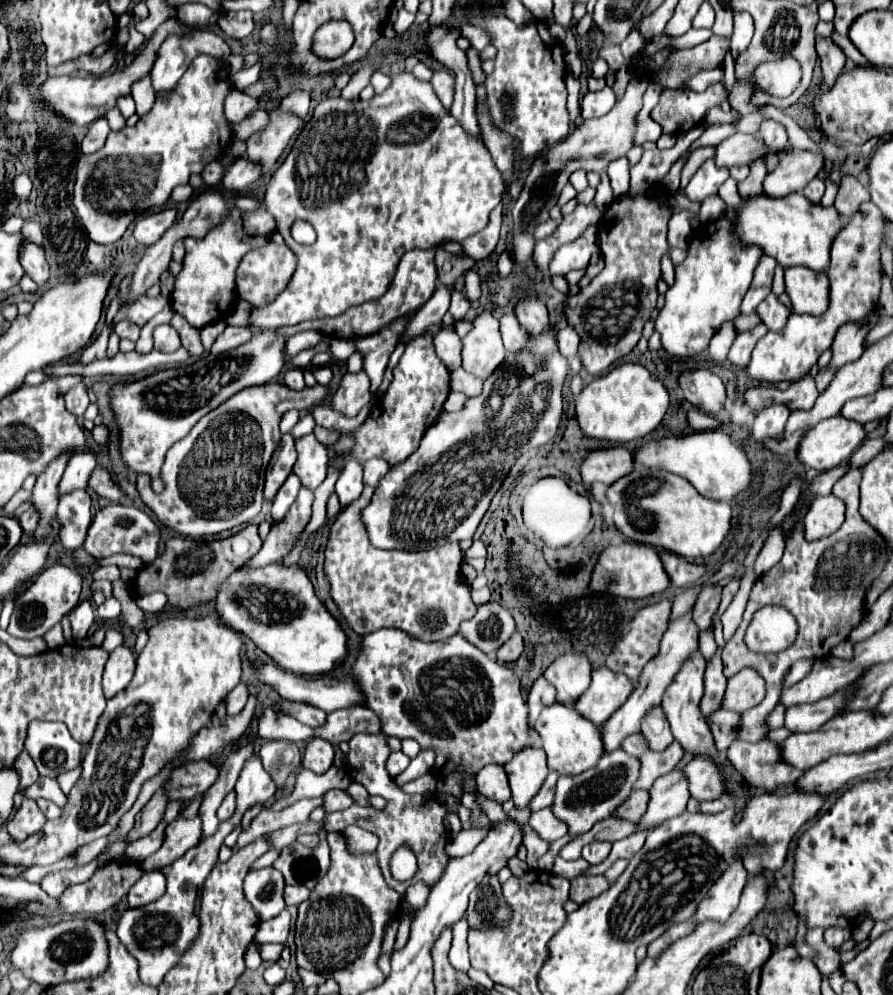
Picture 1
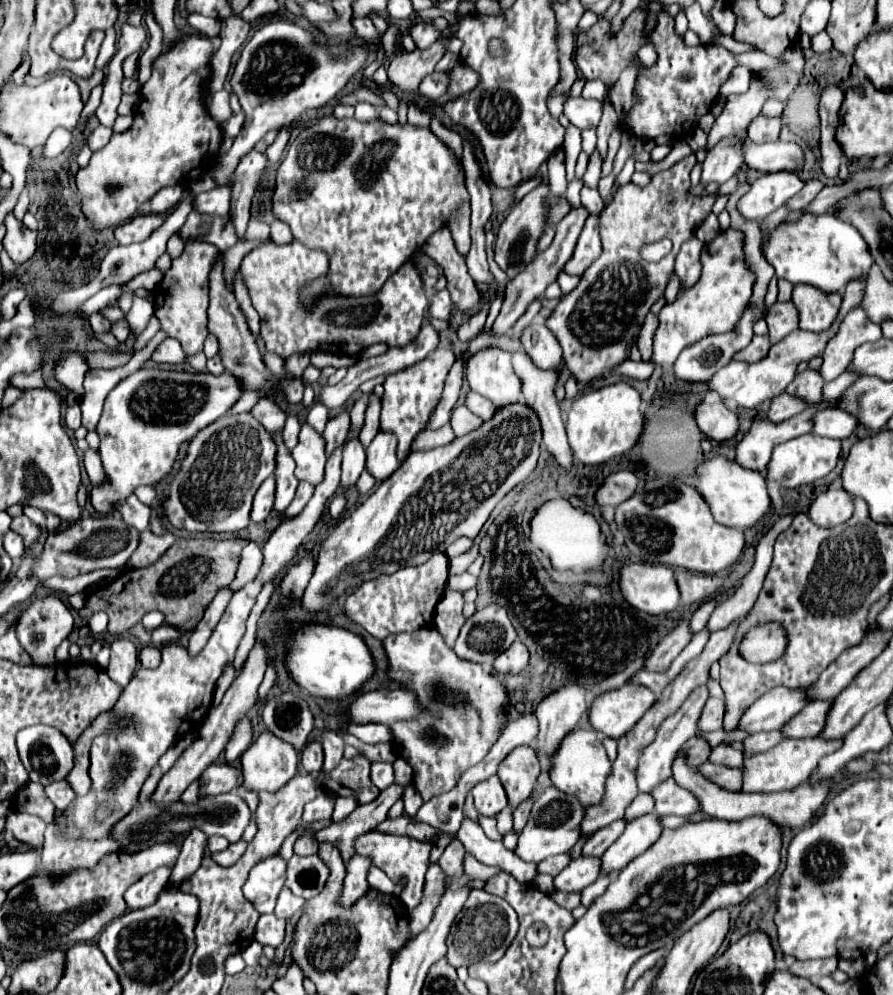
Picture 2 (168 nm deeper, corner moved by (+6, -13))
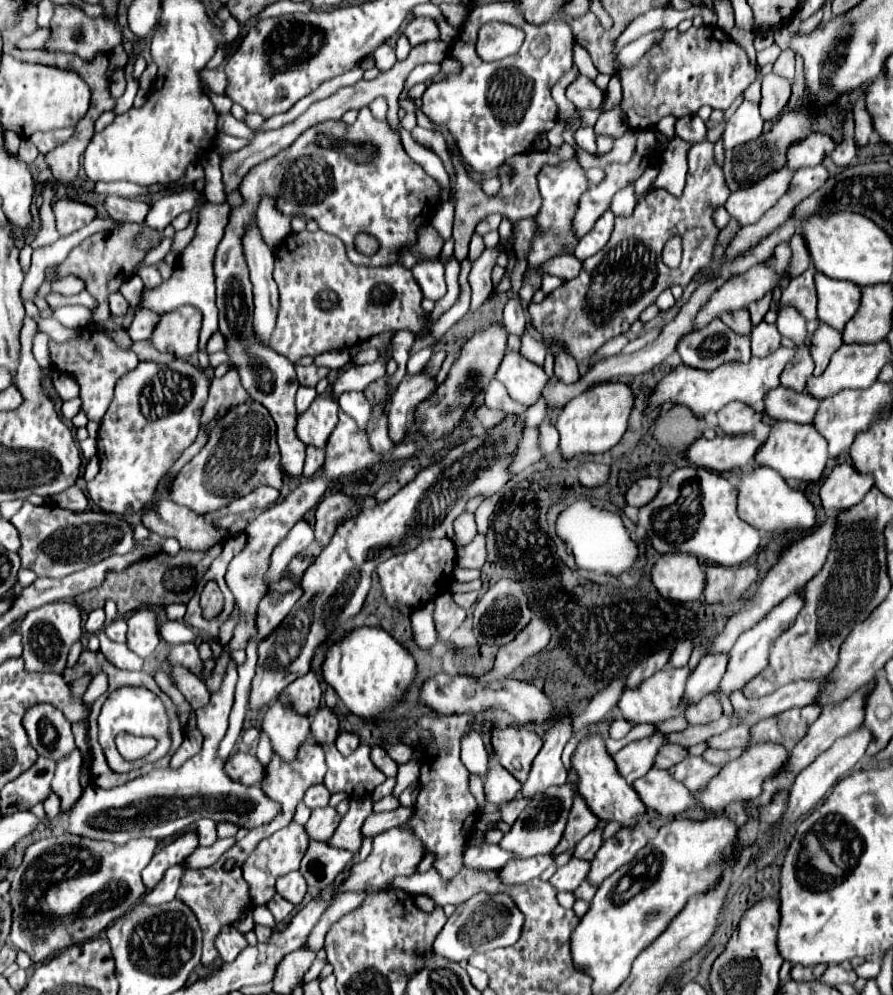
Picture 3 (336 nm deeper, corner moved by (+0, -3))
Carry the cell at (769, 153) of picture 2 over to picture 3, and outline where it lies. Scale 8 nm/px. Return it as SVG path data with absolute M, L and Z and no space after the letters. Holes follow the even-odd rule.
M810 133L804 141L796 143L788 151L788 167L802 169L802 167L816 167L836 149L836 141L824 133Z

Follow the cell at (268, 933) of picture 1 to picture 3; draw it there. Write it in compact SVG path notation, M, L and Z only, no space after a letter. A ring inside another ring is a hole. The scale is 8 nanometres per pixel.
M278 893L268 901L268 909L272 911L272 915L274 915L274 919L280 923L282 919L286 919L288 915L290 915L290 911L294 909L294 905L288 901L288 899L284 899L284 897L280 897Z

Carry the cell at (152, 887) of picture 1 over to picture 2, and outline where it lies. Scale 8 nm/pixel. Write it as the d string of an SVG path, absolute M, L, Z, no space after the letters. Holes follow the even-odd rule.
M160 867L148 875L144 875L142 879L138 879L126 893L124 893L124 901L128 905L128 909L142 909L146 905L154 905L160 891L166 887L166 883L170 881L170 867Z

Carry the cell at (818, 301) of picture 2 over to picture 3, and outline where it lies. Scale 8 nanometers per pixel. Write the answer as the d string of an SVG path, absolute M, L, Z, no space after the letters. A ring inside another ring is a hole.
M816 273L816 291L820 321L842 333L844 325L856 315L860 307L860 287L852 285L852 281L836 281L824 277L824 273Z

